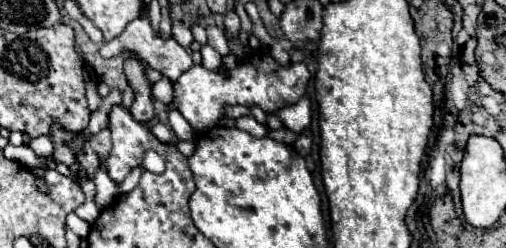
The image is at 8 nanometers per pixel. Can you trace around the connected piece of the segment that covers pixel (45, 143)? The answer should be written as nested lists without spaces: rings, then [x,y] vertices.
[[[43,135],[43,137],[31,139],[31,141],[29,141],[29,147],[35,149],[39,155],[51,155],[51,151],[53,151],[53,141]]]

